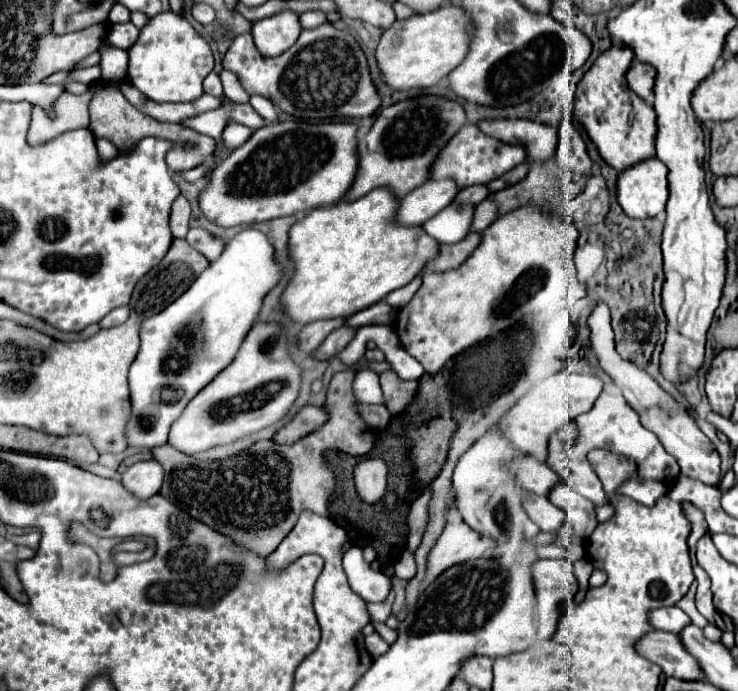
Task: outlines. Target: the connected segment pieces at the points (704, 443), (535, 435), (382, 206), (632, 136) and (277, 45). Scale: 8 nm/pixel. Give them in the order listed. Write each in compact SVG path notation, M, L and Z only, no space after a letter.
M598 304L594 308L594 312L588 318L588 326L590 326L590 342L592 348L600 360L600 366L612 376L612 380L616 382L616 386L622 390L622 396L626 398L626 402L638 412L642 424L654 432L658 436L658 440L662 442L662 446L666 448L668 454L672 454L678 460L680 472L688 478L700 480L708 486L720 488L722 484L722 470L720 470L720 454L714 448L714 444L710 442L710 438L700 430L696 418L692 416L690 408L676 402L668 392L664 392L660 388L660 384L646 374L644 370L640 370L634 362L624 360L622 356L618 356L618 352L614 350L614 332L610 326L610 310L606 304Z
M562 370L552 374L550 378L538 382L530 388L530 392L518 400L514 408L506 412L506 416L498 422L498 428L506 432L506 436L522 448L524 452L536 456L538 460L546 462L548 456L548 436L564 426L566 420L576 418L584 412L588 412L594 404L594 400L602 394L604 382L594 374L576 374L570 370Z
M374 188L362 200L340 200L328 208L314 208L290 230L290 254L296 262L296 274L286 286L282 302L292 320L308 324L324 318L352 316L378 300L384 300L392 290L412 282L424 266L438 256L440 242L430 238L422 226L402 226L396 222L400 198L390 188Z
M614 42L584 74L576 92L576 120L584 126L592 142L598 146L602 158L620 172L656 156L654 140L658 126L654 106L644 102L626 84L626 72L630 70L632 62L632 48Z
M282 10L270 18L252 24L256 48L264 56L278 56L286 52L300 36L300 18L292 10Z

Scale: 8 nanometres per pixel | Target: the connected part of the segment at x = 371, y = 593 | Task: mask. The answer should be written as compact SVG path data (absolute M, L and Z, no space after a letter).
M350 546L344 554L344 572L356 594L362 594L366 602L382 602L390 592L390 578L380 570L374 570L362 556L362 548Z

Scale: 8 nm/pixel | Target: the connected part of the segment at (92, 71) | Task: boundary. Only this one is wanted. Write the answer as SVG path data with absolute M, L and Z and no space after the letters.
M95 65L92 67L76 69L69 72L69 76L72 78L72 80L90 85L98 81L99 78L101 79L101 68L99 65Z

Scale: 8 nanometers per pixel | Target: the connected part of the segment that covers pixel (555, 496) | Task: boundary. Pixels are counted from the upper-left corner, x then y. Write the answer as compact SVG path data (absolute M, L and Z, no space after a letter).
M558 484L558 488L550 492L550 500L566 512L578 538L586 540L598 526L596 510L594 510L596 506L592 506L590 500L586 500L584 496L578 496L574 490L566 488L566 484Z

